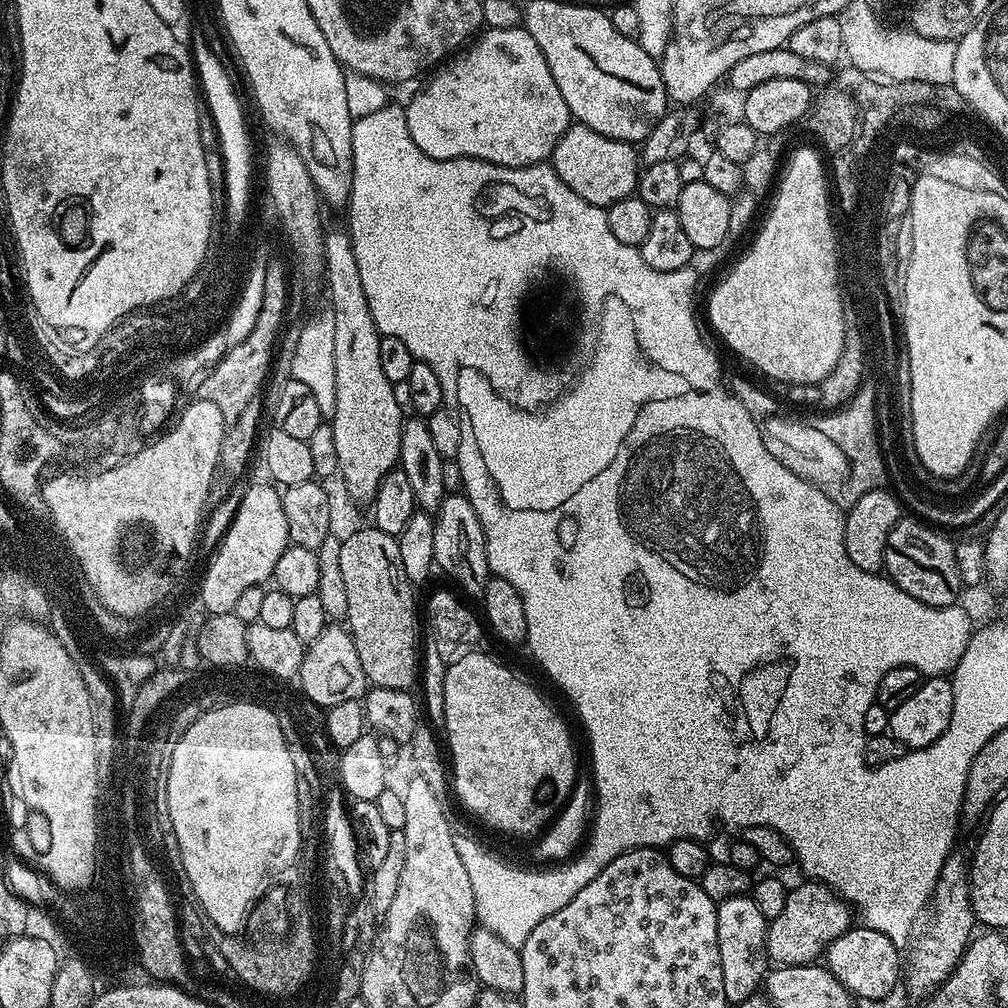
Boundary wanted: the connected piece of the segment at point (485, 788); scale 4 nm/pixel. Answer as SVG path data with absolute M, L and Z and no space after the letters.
M483 650L466 654L443 670L445 722L442 732L448 735L446 752L452 755L450 784L456 787L457 798L464 803L466 811L473 812L482 823L500 832L529 837L539 833L564 807L578 775L572 736L563 718L522 677L515 676L506 665L499 664Z

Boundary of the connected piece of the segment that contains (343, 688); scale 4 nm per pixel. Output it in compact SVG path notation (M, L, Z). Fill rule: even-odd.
M336 622L329 623L322 634L318 634L318 638L314 638L314 642L305 647L300 679L304 692L320 709L333 708L338 706L338 702L360 700L365 695L369 687L368 679L362 670L362 661L358 659L352 633L347 627Z

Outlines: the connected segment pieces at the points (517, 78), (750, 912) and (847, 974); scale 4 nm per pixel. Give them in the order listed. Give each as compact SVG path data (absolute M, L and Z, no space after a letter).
M522 26L510 30L488 28L483 34L477 35L467 45L466 51L460 55L449 59L435 73L437 76L413 98L412 105L407 105L406 122L412 128L414 146L418 146L418 150L422 150L422 154L430 154L430 158L438 158L439 160L465 156L466 158L485 160L491 164L506 166L507 168L529 168L532 164L545 163L551 157L552 151L558 146L562 134L569 128L570 113L566 106L566 98L562 98L562 90L558 90L558 82L554 82L554 74L550 74L550 66L546 66L546 58L542 54L542 50L538 50L538 42L534 42L534 38L530 38L530 34Z
M751 895L731 896L716 905L718 914L718 954L722 954L722 986L726 986L729 1005L738 1006L743 1000L761 991L762 981L770 971L767 954L769 920L758 910Z
M852 926L827 944L827 951L822 956L830 974L842 982L842 986L851 992L857 1001L884 1000L891 994L902 978L902 958L898 952L898 945L886 934L878 930L870 930L863 926Z

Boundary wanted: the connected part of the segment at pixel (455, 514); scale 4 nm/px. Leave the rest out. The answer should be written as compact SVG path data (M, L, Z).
M463 494L445 495L442 506L434 513L434 564L452 580L457 580L470 595L476 598L483 597L490 579L488 559L486 558L486 542L482 522Z

